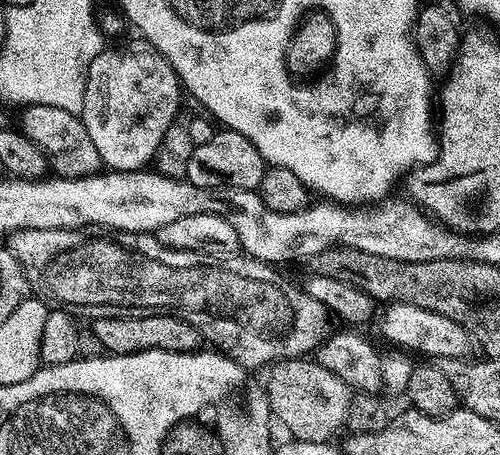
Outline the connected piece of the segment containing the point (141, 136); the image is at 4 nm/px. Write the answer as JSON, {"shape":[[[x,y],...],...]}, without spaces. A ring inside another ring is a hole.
{"shape":[[[134,41],[112,50],[111,47],[103,49],[87,66],[81,117],[89,140],[93,140],[93,148],[97,148],[100,163],[112,170],[144,169],[154,159],[165,132],[176,123],[175,113],[179,110],[181,83],[174,68],[148,42]]]}

